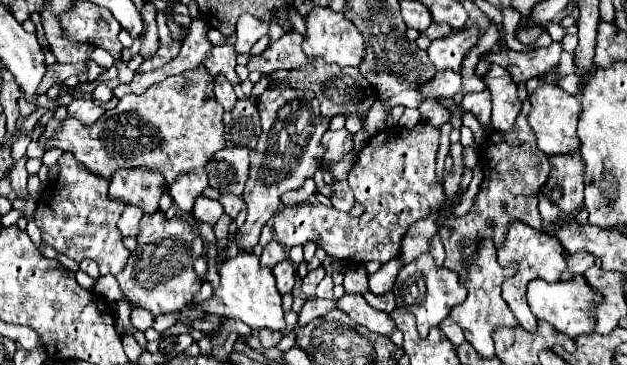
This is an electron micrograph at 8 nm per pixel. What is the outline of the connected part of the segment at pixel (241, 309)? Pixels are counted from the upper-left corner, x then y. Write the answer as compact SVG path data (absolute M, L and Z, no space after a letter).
M249 252L243 256L235 256L231 260L225 260L221 266L221 286L213 292L213 296L201 304L187 304L187 310L201 308L203 312L219 314L225 318L235 318L245 322L251 328L271 328L271 330L285 330L285 310L281 294L277 292L273 272L271 268L261 268L259 258Z

